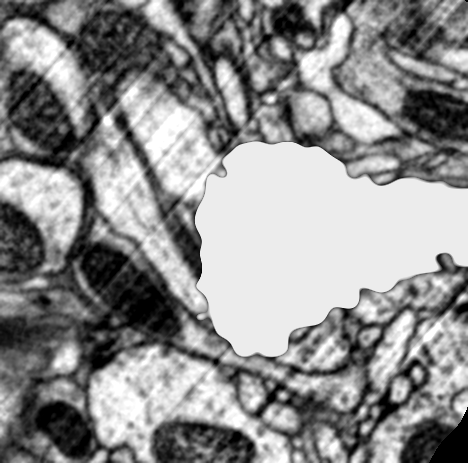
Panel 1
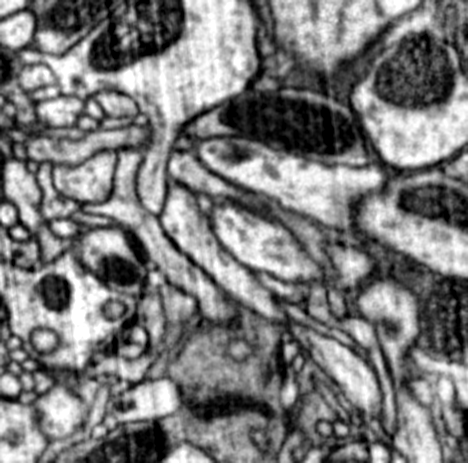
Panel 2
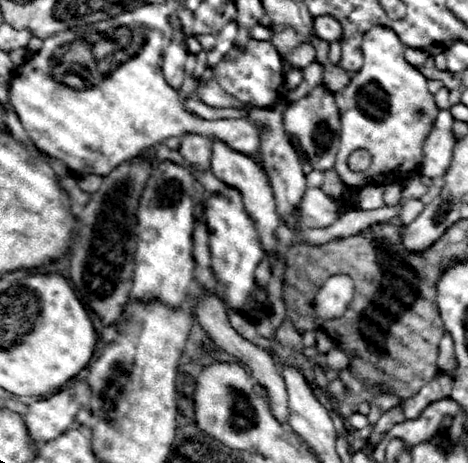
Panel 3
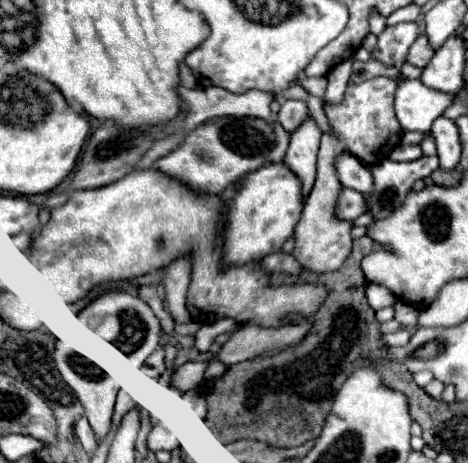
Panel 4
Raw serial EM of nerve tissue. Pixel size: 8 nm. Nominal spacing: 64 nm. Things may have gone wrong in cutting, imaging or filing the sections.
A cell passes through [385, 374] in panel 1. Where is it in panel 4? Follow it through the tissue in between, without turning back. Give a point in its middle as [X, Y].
[443, 73]

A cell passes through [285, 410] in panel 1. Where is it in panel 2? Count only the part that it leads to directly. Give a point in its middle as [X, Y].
[63, 112]

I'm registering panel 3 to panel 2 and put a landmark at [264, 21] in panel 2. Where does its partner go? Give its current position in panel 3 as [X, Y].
[33, 159]

